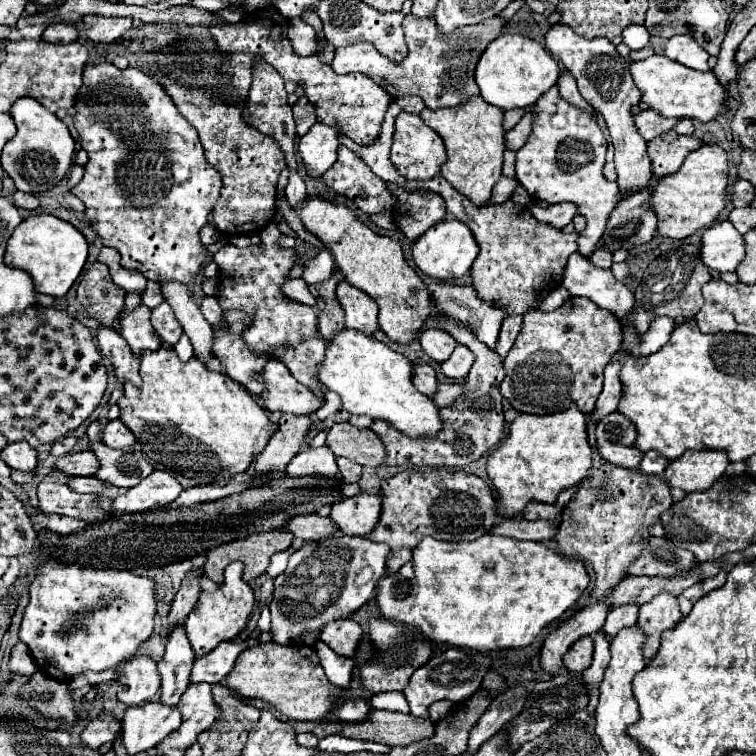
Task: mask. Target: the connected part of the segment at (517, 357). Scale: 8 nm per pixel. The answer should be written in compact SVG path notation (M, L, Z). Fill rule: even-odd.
M570 297L562 307L550 313L532 309L524 315L522 331L518 333L516 343L510 349L508 357L504 359L506 377L500 385L500 393L504 399L510 401L510 405L518 413L550 415L566 411L570 405L578 405L582 413L590 413L602 391L604 367L608 365L612 355L620 351L620 343L622 327L618 325L618 319L610 311L592 303L588 297Z

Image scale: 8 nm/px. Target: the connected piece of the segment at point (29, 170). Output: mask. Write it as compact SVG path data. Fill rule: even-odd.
M18 99L10 109L10 115L14 117L18 131L2 149L2 169L6 171L6 175L12 177L18 191L40 195L46 189L58 185L70 169L74 155L74 139L68 127L34 99Z

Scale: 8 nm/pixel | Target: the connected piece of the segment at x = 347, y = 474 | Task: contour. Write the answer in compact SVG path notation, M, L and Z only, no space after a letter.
M338 457L338 467L340 467L340 479L342 483L356 483L360 479L362 467L356 465L354 461L346 461L344 457Z

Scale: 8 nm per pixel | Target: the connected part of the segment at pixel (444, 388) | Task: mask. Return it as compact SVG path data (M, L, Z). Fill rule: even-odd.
M440 383L438 391L432 395L432 401L438 407L448 407L450 403L454 403L454 399L458 395L462 395L462 391L464 391L462 385L444 385L444 383Z

